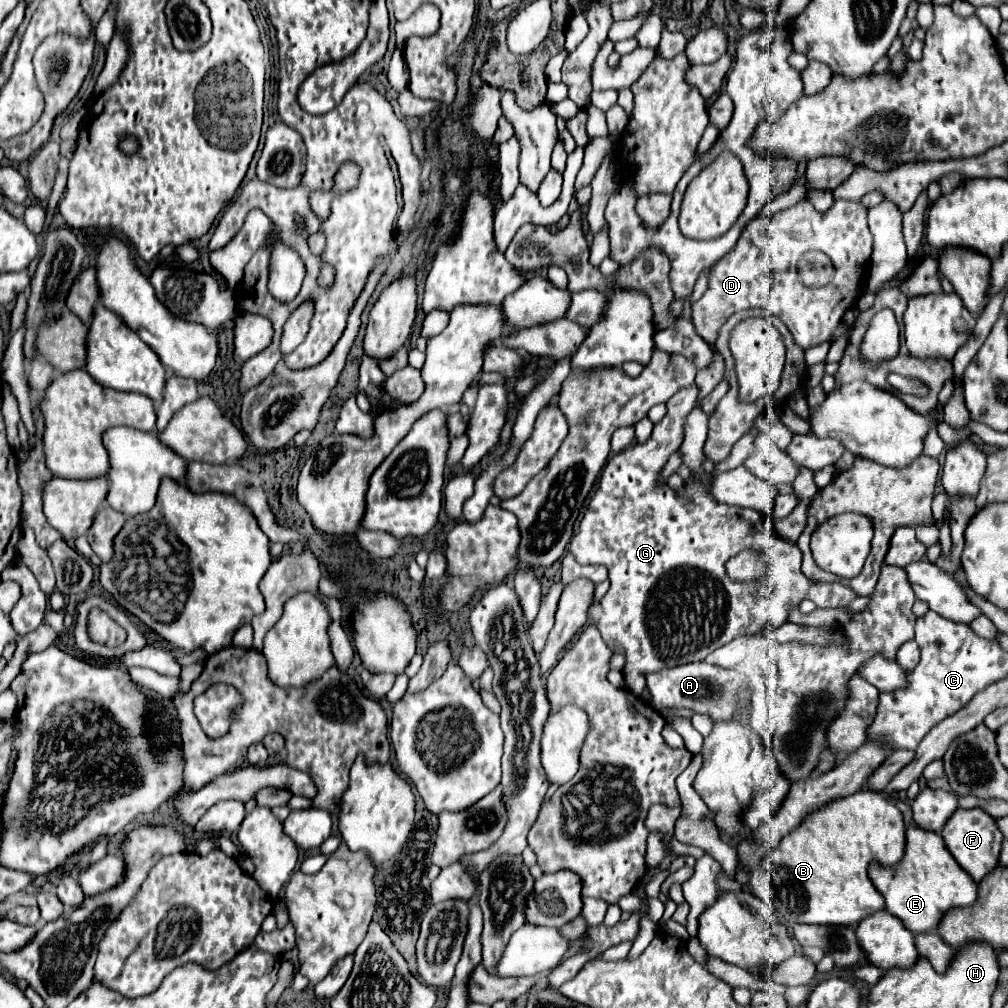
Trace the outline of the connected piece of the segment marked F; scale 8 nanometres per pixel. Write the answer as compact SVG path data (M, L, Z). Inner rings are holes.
M958 807L954 815L948 819L948 823L944 825L940 835L944 837L944 843L948 851L954 855L954 859L976 883L980 883L980 879L984 879L988 871L992 871L998 865L998 853L1001 851L1003 835L986 811L978 807L976 809Z

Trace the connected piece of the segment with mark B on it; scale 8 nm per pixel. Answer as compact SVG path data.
M858 791L846 799L836 799L808 815L764 859L776 889L772 907L788 925L856 927L868 915L884 909L884 897L868 877L870 863L892 867L904 857L904 847L902 813L880 793Z

